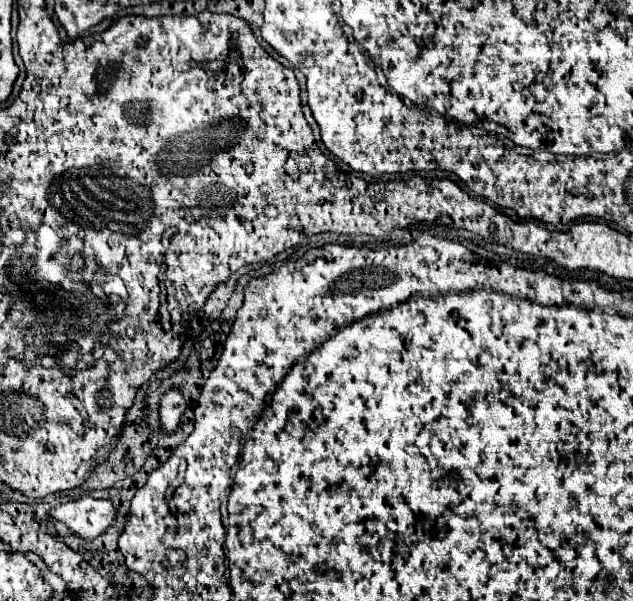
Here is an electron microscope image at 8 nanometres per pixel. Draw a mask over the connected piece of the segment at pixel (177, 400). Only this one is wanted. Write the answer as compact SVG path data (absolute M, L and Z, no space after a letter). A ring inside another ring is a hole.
M170 388L168 392L162 394L160 398L160 428L162 434L174 434L184 418L186 412L186 400L180 388Z

